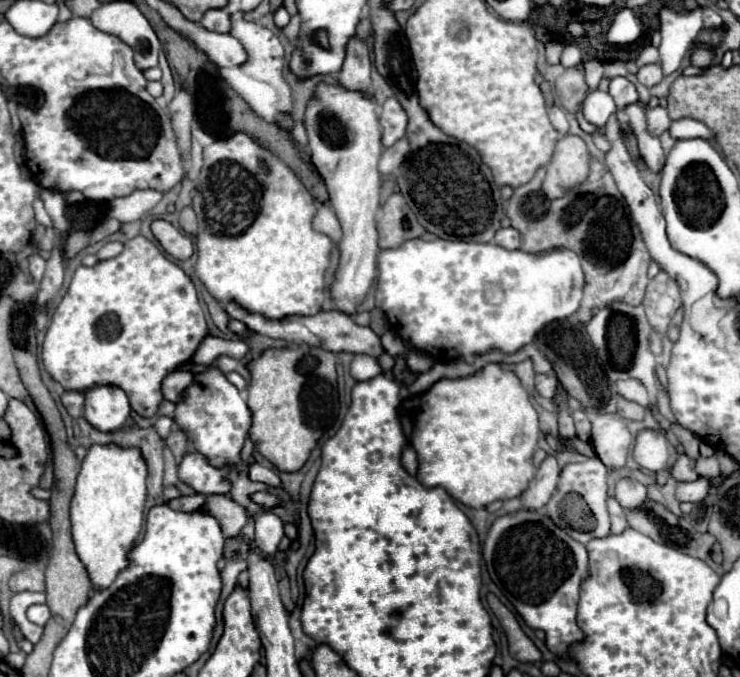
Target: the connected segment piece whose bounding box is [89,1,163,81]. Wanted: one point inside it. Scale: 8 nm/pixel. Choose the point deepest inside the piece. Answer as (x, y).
(120, 18)

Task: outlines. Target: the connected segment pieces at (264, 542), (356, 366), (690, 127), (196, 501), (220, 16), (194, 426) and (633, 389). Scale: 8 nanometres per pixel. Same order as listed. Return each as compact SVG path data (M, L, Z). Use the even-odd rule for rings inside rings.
M265 511L255 517L255 545L265 555L277 553L281 537L283 537L283 521L275 513Z
M355 355L353 363L351 363L351 375L355 381L365 381L365 379L373 379L375 375L381 373L379 363L369 357L369 355Z
M673 121L671 127L669 127L669 133L671 133L673 139L693 139L693 137L713 139L713 133L703 123L679 123L679 121Z
M191 495L191 497L177 497L173 501L169 501L167 505L175 511L185 511L185 513L193 513L203 505L205 497L203 495Z
M209 9L203 15L201 25L209 31L215 31L215 33L229 33L231 31L231 19L225 13L225 9Z
M209 367L203 373L195 373L193 383L183 391L181 401L175 403L173 421L183 433L187 433L189 443L209 461L209 465L217 469L241 465L241 449L251 427L251 411L245 395L241 395L241 391L227 381L219 367Z
M627 379L627 381L619 381L617 383L617 389L619 389L619 395L623 395L625 399L629 401L635 401L643 407L649 405L649 395L647 395L647 389L643 387L641 381L637 379Z

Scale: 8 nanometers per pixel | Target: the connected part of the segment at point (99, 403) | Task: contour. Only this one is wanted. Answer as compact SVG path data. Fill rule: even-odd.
M95 385L85 393L85 419L99 431L119 429L131 413L125 391L113 385Z

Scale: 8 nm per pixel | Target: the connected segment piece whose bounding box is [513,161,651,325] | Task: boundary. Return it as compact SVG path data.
M591 161L589 177L573 193L553 199L551 207L541 221L513 221L513 227L521 233L521 251L543 253L555 247L569 249L583 259L585 291L579 307L581 325L589 323L593 311L607 307L613 299L625 299L625 303L643 303L645 287L649 283L647 267L651 255L641 239L639 227L631 221L629 209L619 193L611 173L599 161Z

